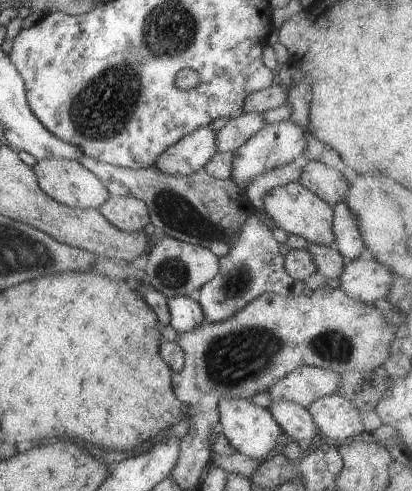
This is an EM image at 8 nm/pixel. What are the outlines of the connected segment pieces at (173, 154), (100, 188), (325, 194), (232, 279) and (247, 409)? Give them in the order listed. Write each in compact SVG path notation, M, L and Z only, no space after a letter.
M208 125L186 134L156 157L154 168L169 175L186 176L203 168L217 150L216 133Z
M50 157L37 159L32 168L43 192L63 205L75 209L98 209L110 195L104 183L78 161Z
M319 161L303 162L299 180L310 192L325 200L332 208L347 199L350 182L338 170L332 170Z
M251 214L238 232L230 250L219 257L219 269L195 294L204 311L204 322L220 322L242 310L249 302L264 293L274 293L283 297L302 294L304 281L296 282L285 269L285 255L282 255L279 242L274 239L272 230Z
M225 399L218 402L219 422L222 423L222 433L230 441L236 452L241 452L250 458L266 458L278 443L278 438L284 432L281 426L274 420L268 408L259 407L249 399Z

